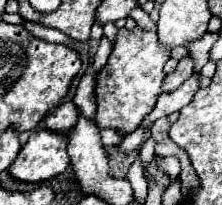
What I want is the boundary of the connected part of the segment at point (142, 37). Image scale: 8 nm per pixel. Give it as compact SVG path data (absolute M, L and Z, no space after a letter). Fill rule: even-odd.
M140 26L128 30L120 28L114 40L114 52L108 64L96 76L96 126L98 128L118 128L122 132L134 132L144 116L152 112L164 80L164 64L170 58L168 48L158 46L158 36L154 30L142 30Z

